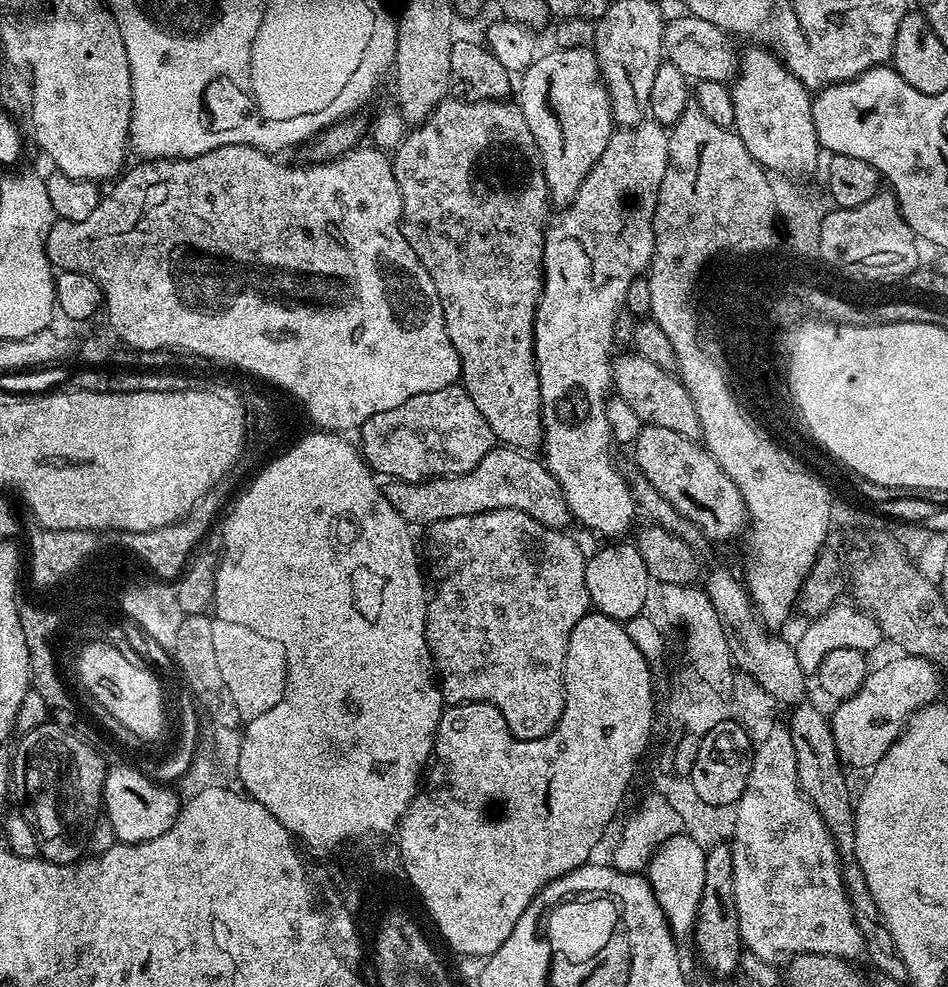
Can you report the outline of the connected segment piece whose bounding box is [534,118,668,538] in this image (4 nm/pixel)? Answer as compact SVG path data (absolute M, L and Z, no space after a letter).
M644 118L639 124L633 124L632 127L621 127L619 130L613 131L610 142L606 146L606 150L602 150L602 158L598 158L598 162L594 162L594 166L590 170L590 174L586 174L586 178L580 186L578 192L574 194L574 198L567 206L559 209L560 217L556 221L547 225L544 234L544 288L540 291L540 300L536 304L536 321L534 322L534 346L536 347L536 369L540 375L540 392L543 394L545 401L552 402L559 398L563 392L568 392L571 388L577 388L584 395L584 400L588 403L589 412L585 414L584 420L577 422L573 428L567 428L564 424L549 423L546 428L546 449L548 448L548 460L546 459L546 467L552 476L559 482L564 491L564 497L568 502L568 511L573 517L580 519L579 523L585 528L592 529L593 533L604 536L612 536L608 538L620 538L624 531L632 524L632 519L636 516L636 508L638 512L638 500L636 504L636 496L632 493L630 485L624 481L622 473L616 469L616 460L612 457L612 446L614 447L614 439L610 425L607 424L606 414L604 413L605 401L610 396L610 389L613 387L612 380L612 361L614 359L614 322L615 315L618 314L620 308L625 307L624 299L626 294L633 291L636 280L636 275L640 271L643 273L645 269L652 263L652 251L656 245L656 235L652 229L652 219L656 213L656 203L658 202L658 194L660 193L660 183L666 174L666 166L668 165L668 132L665 125L659 124L657 120Z

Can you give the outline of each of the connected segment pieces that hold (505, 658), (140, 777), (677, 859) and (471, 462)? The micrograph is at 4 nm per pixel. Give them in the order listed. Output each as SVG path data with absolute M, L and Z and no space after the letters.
M499 508L489 512L479 512L473 516L446 518L427 525L428 541L423 541L422 552L426 557L426 572L429 577L440 580L436 584L436 593L431 593L428 602L428 649L432 651L438 683L445 701L454 704L493 704L506 718L508 729L520 740L537 740L550 735L560 721L564 709L564 659L570 642L570 634L574 626L590 611L592 599L586 590L586 559L585 549L579 548L575 539L567 531L551 528L535 520L530 514L519 512L513 508Z
M120 764L117 768L109 767L104 773L103 815L107 816L112 835L121 844L137 844L158 834L166 834L174 826L176 815L182 807L179 795L167 783L157 783L147 771L139 772L136 768L127 768Z
M679 834L659 845L646 867L646 879L664 907L664 915L677 937L691 933L696 927L696 915L706 882L706 848L694 837Z
M463 386L414 394L414 398L406 398L402 406L394 406L394 410L382 410L382 414L374 414L374 418L366 418L366 422L358 429L358 436L359 451L373 473L412 483L431 480L434 476L457 476L474 470L474 466L478 466L478 462L482 462L482 458L486 458L486 454L497 443L496 436L490 430L490 422L482 418L482 410L474 406L470 394Z

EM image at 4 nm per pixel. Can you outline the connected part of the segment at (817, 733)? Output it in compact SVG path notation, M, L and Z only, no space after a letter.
M800 704L792 712L790 731L794 742L794 756L798 762L800 788L810 798L818 814L826 822L841 853L848 854L856 847L856 822L854 819L854 792L848 789L840 753L836 750L833 725L812 704Z

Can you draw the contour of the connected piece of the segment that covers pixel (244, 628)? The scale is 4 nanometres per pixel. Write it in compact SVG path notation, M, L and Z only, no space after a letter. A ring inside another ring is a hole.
M215 615L212 618L217 623L214 640L220 668L223 668L224 679L228 682L225 689L228 699L237 704L241 711L240 720L245 725L256 724L256 720L264 720L268 712L276 712L276 708L288 700L288 688L292 688L288 644L284 644L284 640L276 640L276 636L268 636L268 632L260 632L260 628L252 628L252 624L244 624L244 620L228 620L228 616ZM266 642L276 644L276 652L272 656Z

